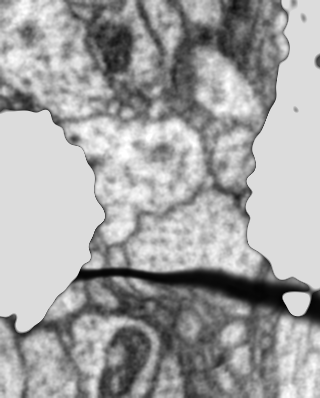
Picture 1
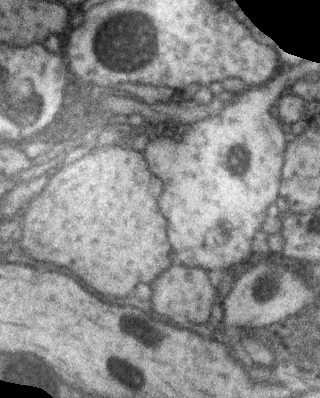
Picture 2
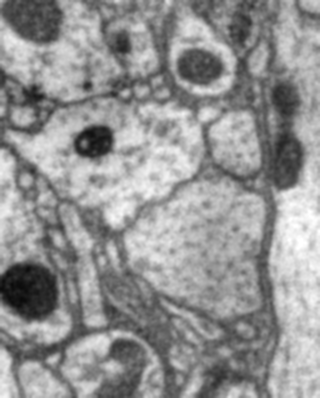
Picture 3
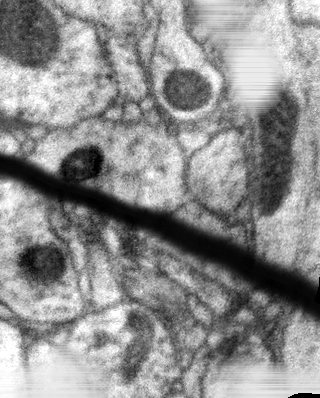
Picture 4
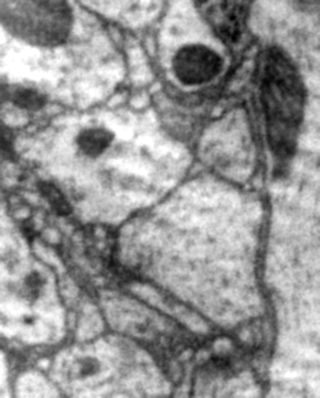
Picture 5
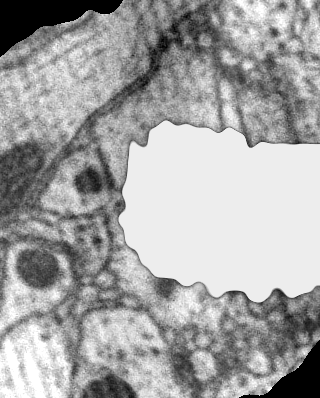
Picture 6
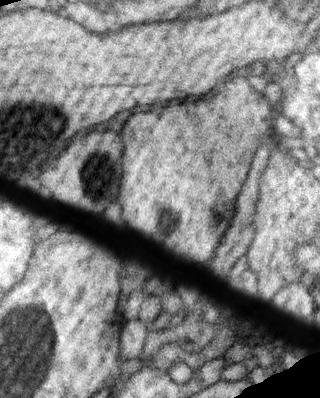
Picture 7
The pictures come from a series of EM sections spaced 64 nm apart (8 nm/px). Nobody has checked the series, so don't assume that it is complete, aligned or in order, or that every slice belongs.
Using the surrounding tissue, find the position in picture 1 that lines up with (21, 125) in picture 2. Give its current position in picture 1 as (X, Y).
(147, 337)

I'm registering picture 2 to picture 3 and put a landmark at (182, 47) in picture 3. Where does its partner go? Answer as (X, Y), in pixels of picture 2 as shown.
(292, 278)

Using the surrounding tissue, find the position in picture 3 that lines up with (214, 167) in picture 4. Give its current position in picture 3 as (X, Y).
(228, 139)

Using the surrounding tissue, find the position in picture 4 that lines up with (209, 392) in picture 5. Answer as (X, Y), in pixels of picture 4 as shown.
(217, 376)

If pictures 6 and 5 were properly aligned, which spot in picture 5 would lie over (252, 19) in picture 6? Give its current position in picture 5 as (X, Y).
(227, 390)

